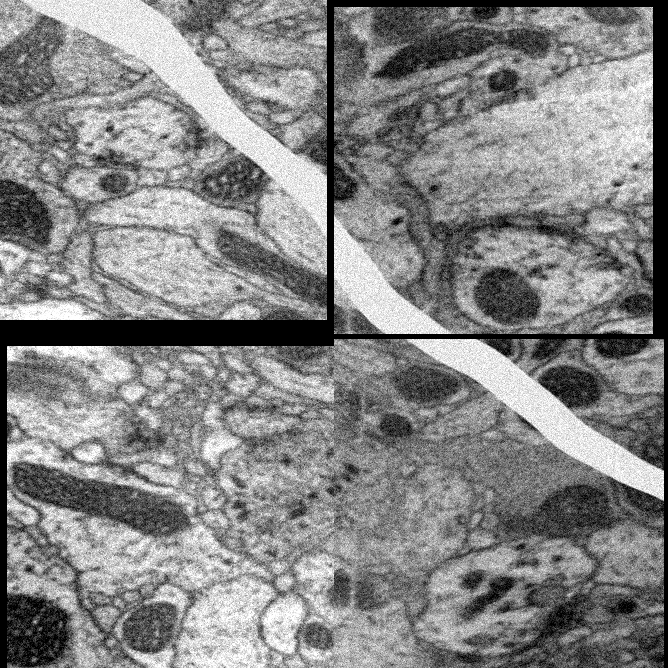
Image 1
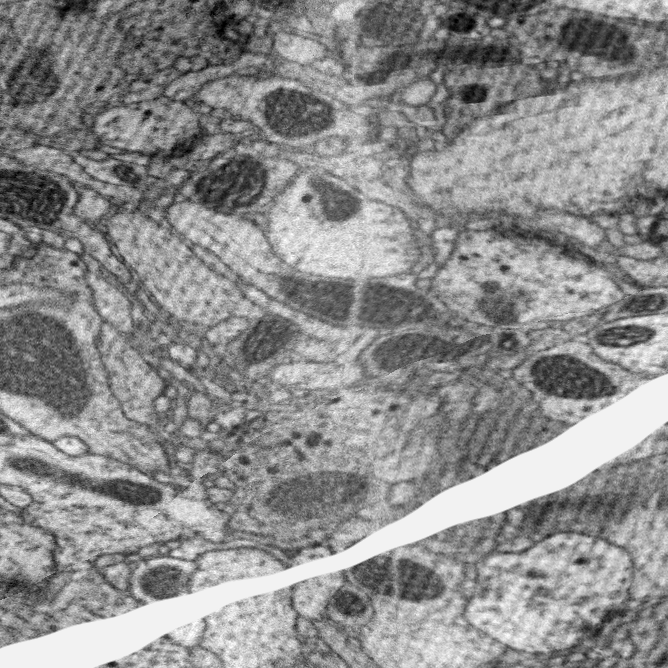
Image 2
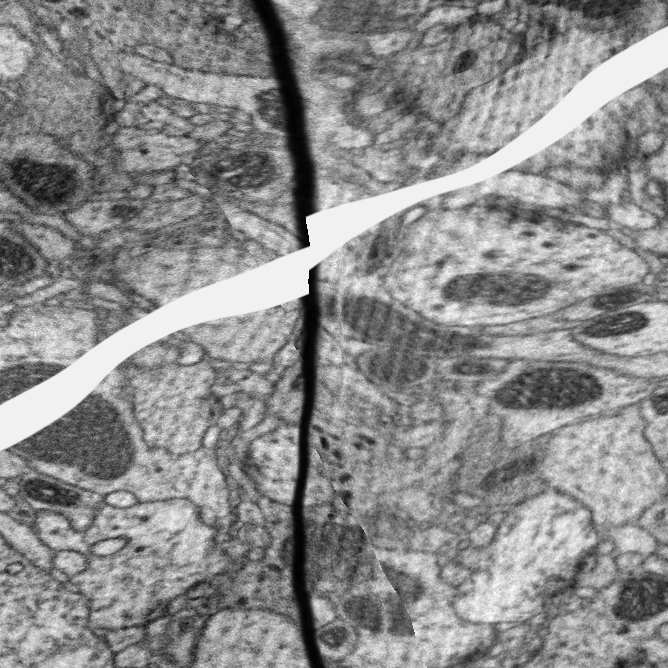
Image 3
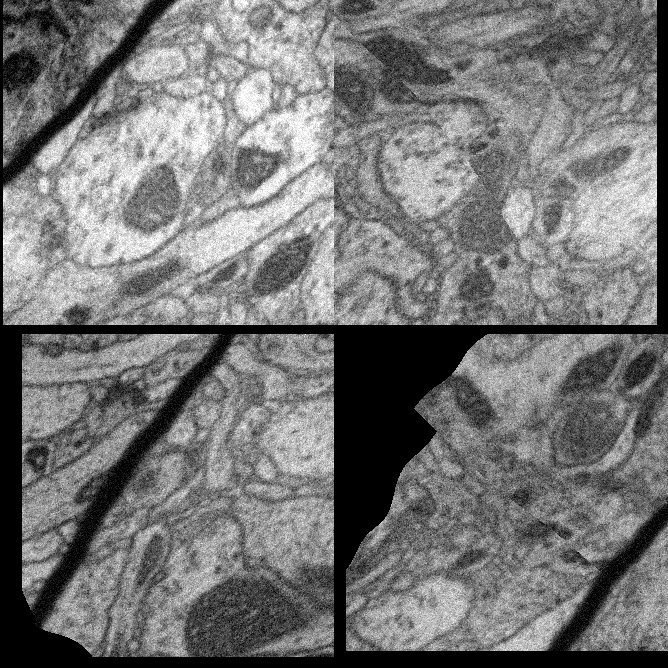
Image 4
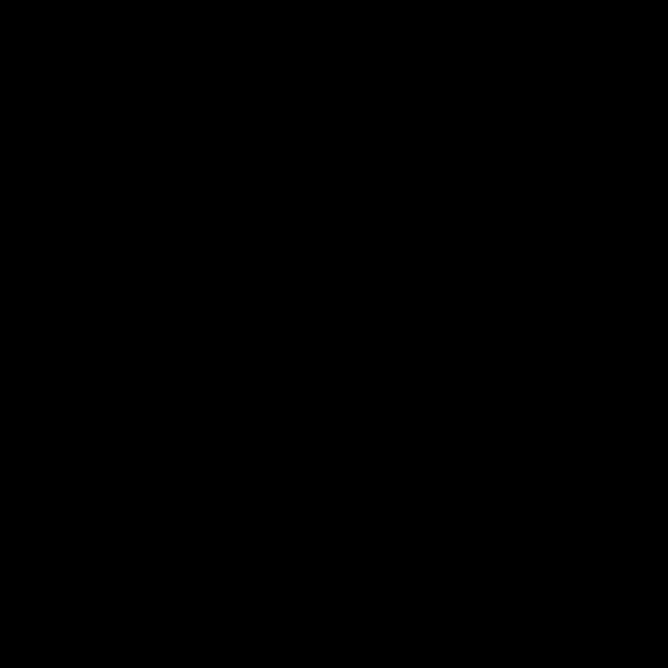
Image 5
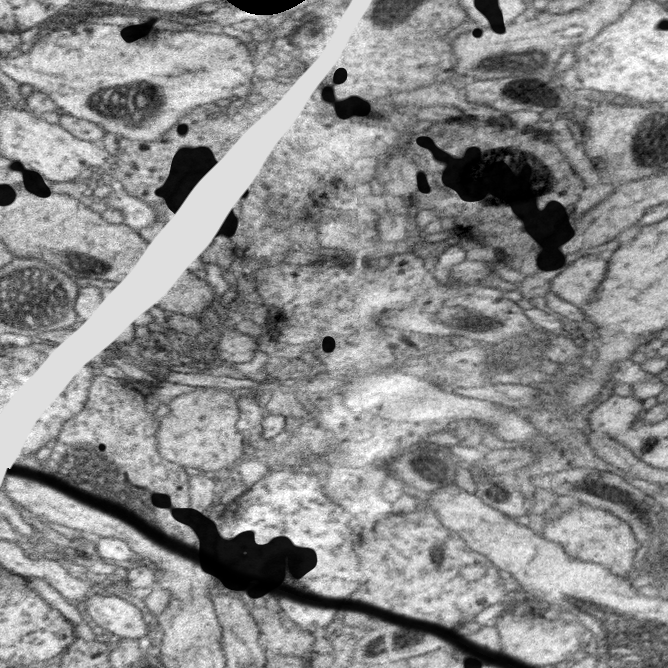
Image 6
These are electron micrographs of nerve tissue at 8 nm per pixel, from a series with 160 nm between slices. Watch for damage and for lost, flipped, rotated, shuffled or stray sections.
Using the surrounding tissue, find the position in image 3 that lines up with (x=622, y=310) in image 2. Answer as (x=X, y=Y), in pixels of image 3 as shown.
(x=611, y=300)

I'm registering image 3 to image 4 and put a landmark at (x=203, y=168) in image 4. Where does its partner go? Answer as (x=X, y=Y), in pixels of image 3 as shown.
(x=587, y=297)

